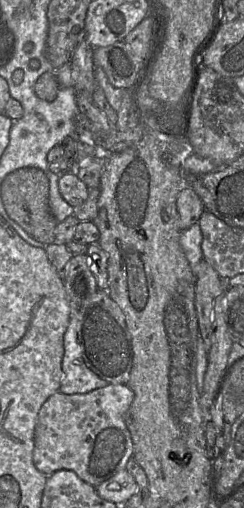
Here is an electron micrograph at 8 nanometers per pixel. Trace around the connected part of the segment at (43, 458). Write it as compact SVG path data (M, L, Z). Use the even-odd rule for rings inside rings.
M108 384L103 388L93 390L86 394L68 395L61 392L56 392L53 395L51 395L44 402L39 411L35 429L33 464L35 465L37 470L43 473L46 477L54 474L59 470L73 471L78 476L79 479L95 488L104 481L114 476L116 473L126 469L127 462L133 457L133 443L130 432L123 420L123 416L131 406L133 400L134 400L134 392L125 384Z

